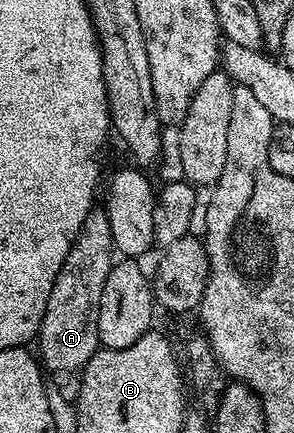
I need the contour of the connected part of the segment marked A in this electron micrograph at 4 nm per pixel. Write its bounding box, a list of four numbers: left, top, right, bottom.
[36,210,116,375]

